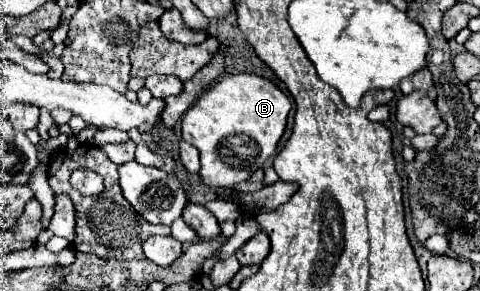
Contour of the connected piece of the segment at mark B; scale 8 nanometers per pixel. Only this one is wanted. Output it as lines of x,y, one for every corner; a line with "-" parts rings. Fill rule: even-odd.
228,75
200,95
182,115
182,137
200,151
200,177
206,187
228,189
246,181
276,151
284,135
290,99
268,79
258,75

